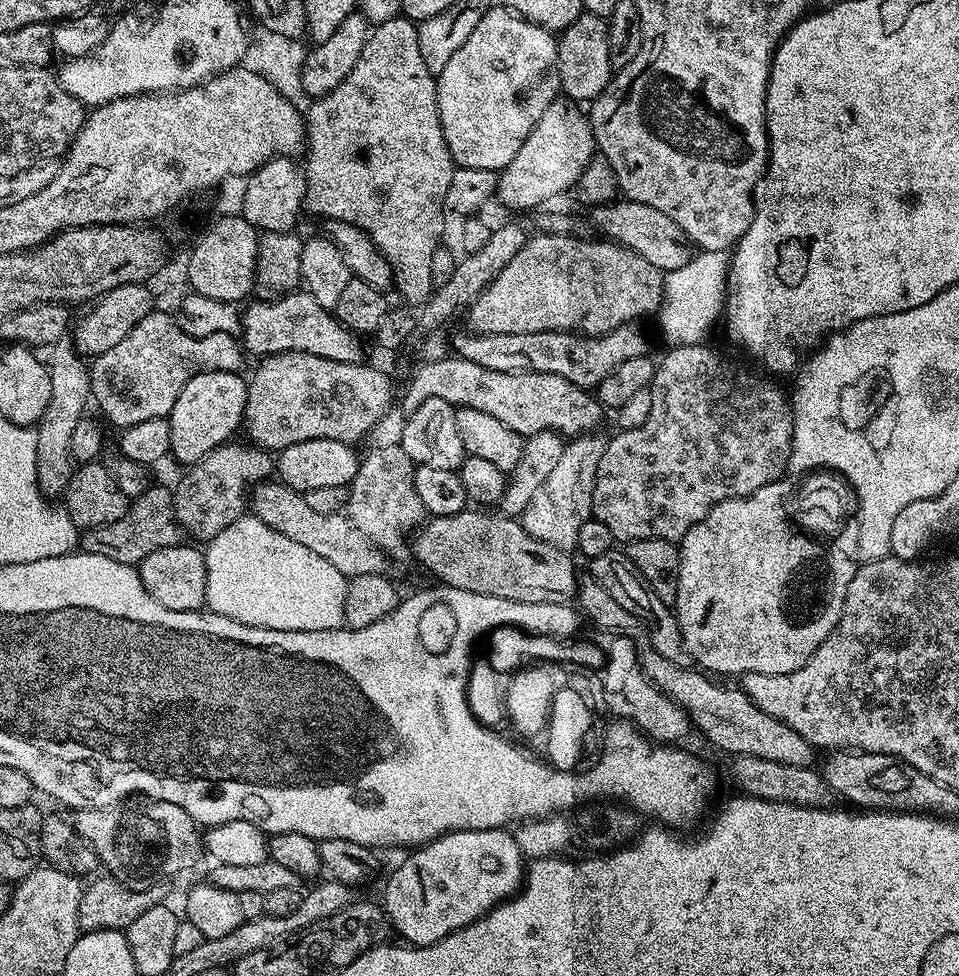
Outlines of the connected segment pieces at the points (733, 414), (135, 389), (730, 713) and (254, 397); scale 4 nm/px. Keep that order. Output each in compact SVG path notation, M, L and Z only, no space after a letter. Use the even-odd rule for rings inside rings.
M682 344L672 346L667 349L661 360L656 364L656 373L652 376L652 405L650 406L650 418L642 422L642 426L637 428L626 428L617 431L617 436L613 440L609 439L604 446L602 462L598 462L596 471L596 481L594 482L594 494L592 495L592 516L597 520L606 522L610 534L617 541L627 542L630 540L641 540L642 538L662 538L679 542L691 528L718 502L723 500L733 500L739 496L749 496L754 494L754 490L762 490L762 486L775 484L781 479L780 475L788 472L788 459L792 449L792 435L794 434L794 418L792 417L792 402L787 391L783 392L778 385L767 375L759 376L756 372L751 372L748 368L743 368L740 364L735 364L732 360L727 360L720 352L715 352L712 348L707 348L708 344Z
M153 310L118 342L118 346L106 350L101 356L95 357L90 364L90 379L92 391L90 393L94 404L100 407L99 415L105 421L123 430L134 426L138 422L147 422L149 418L165 418L171 412L174 402L178 402L178 394L182 394L182 386L190 382L203 372L240 372L243 369L245 349L237 337L230 334L206 334L206 338L194 338L186 334L175 319L172 320L166 313Z
M585 579L578 588L578 608L585 617L588 616L597 624L597 629L606 632L619 632L621 636L629 636L636 646L636 656L640 660L640 668L652 687L669 696L675 704L688 715L691 727L696 728L716 748L728 752L732 756L753 756L754 758L770 758L770 762L786 762L790 766L809 767L813 763L812 745L798 734L798 730L790 730L786 722L778 722L766 710L762 710L739 687L723 688L715 684L711 675L700 670L689 670L670 662L670 658L662 658L652 648L649 629L637 620L630 610L622 610L610 594L598 581Z
M279 352L273 356L265 356L259 361L253 376L247 377L248 401L244 411L243 431L248 431L247 439L255 444L257 448L265 449L273 454L278 454L286 446L294 446L298 442L310 442L314 438L330 438L334 442L346 442L355 445L356 440L360 440L384 415L388 412L388 407L392 404L392 384L388 381L388 376L384 372L379 372L376 368L371 368L367 362L359 364L347 364L346 362L330 362L330 358L318 358L318 354L306 354L305 352Z

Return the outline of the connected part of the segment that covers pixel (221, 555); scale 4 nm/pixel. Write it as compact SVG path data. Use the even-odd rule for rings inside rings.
M245 514L236 519L222 534L207 541L205 601L209 612L217 612L231 620L270 630L309 632L345 627L344 607L348 580L326 558L318 558L314 550L306 550L299 542L286 538L278 530L270 530L257 516Z

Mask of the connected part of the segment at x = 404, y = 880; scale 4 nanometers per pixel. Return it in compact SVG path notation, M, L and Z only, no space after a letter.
M507 827L490 830L462 830L447 832L428 844L421 844L392 872L384 888L382 907L388 916L388 923L401 941L412 946L433 944L446 938L452 932L470 926L482 918L497 904L520 891L526 875L526 858L518 850L515 835Z

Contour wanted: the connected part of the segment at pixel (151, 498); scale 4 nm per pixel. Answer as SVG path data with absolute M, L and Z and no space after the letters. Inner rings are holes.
M153 486L131 501L128 512L122 514L118 522L83 529L78 544L90 554L102 554L102 558L114 558L114 562L139 566L146 554L154 554L154 550L174 546L181 543L181 540L182 529L176 521L171 491L167 487Z

